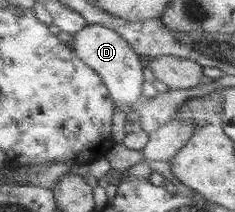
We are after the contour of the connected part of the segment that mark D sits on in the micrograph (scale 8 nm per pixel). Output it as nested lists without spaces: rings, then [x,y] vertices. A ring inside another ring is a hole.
[[[91,23],[73,35],[73,42],[74,52],[86,62],[90,71],[98,73],[108,86],[113,103],[126,114],[130,109],[136,109],[136,105],[144,98],[141,86],[145,82],[145,76],[143,76],[140,56],[136,54],[129,42],[115,30]]]

